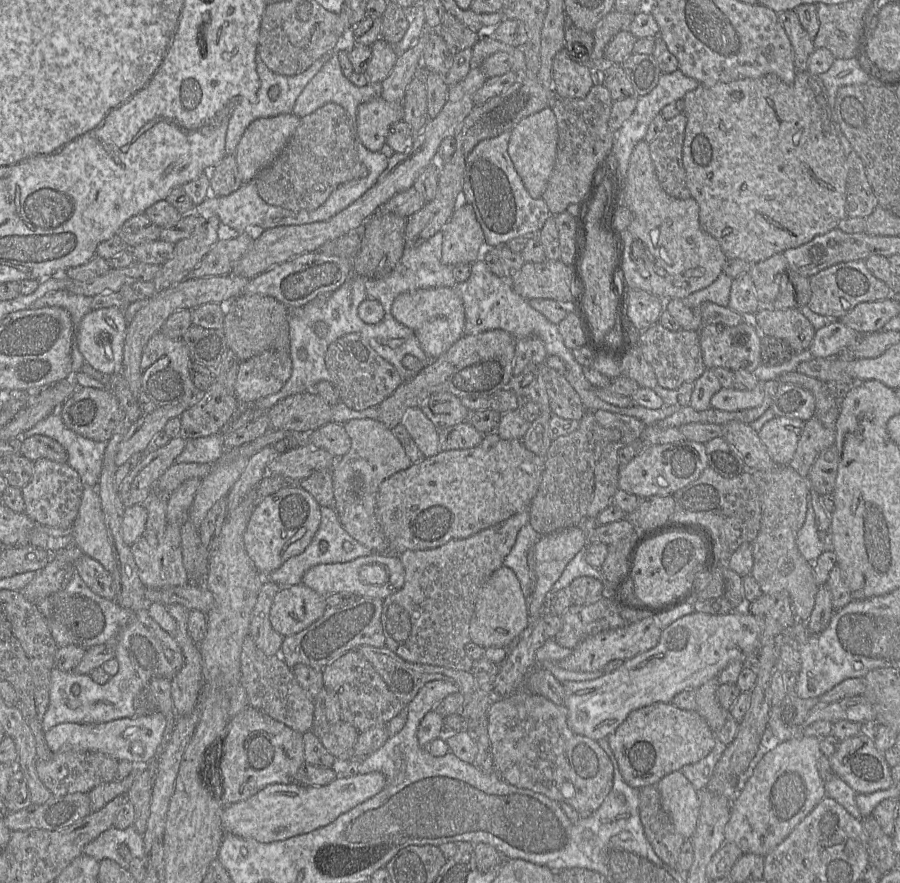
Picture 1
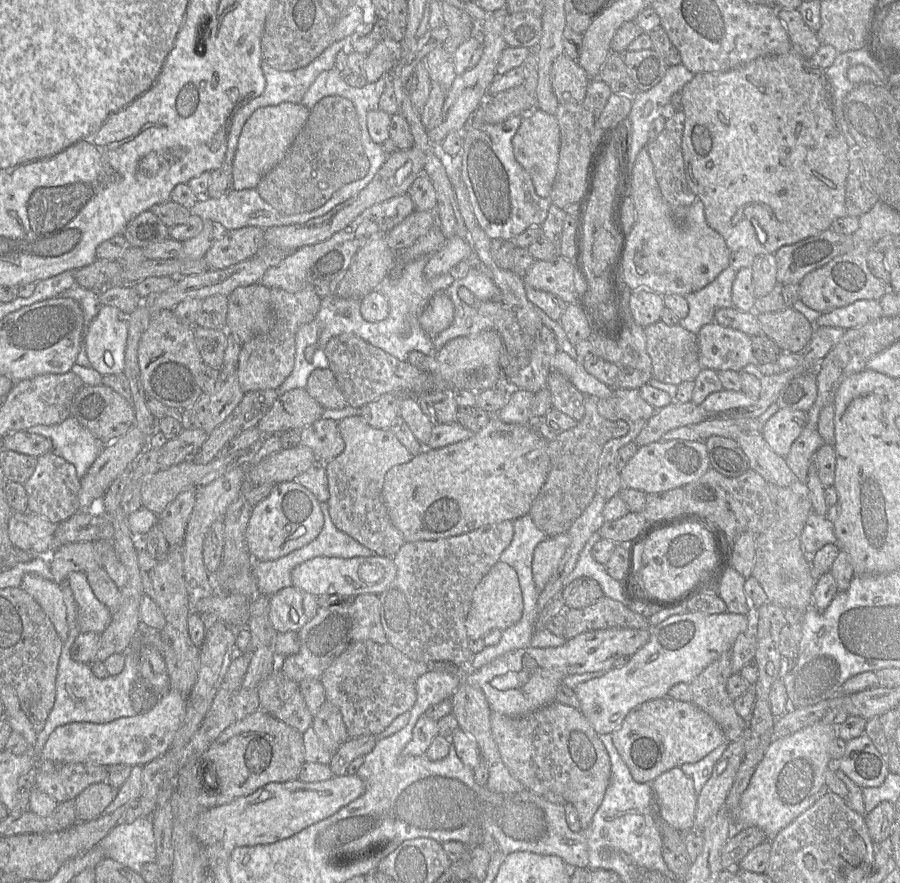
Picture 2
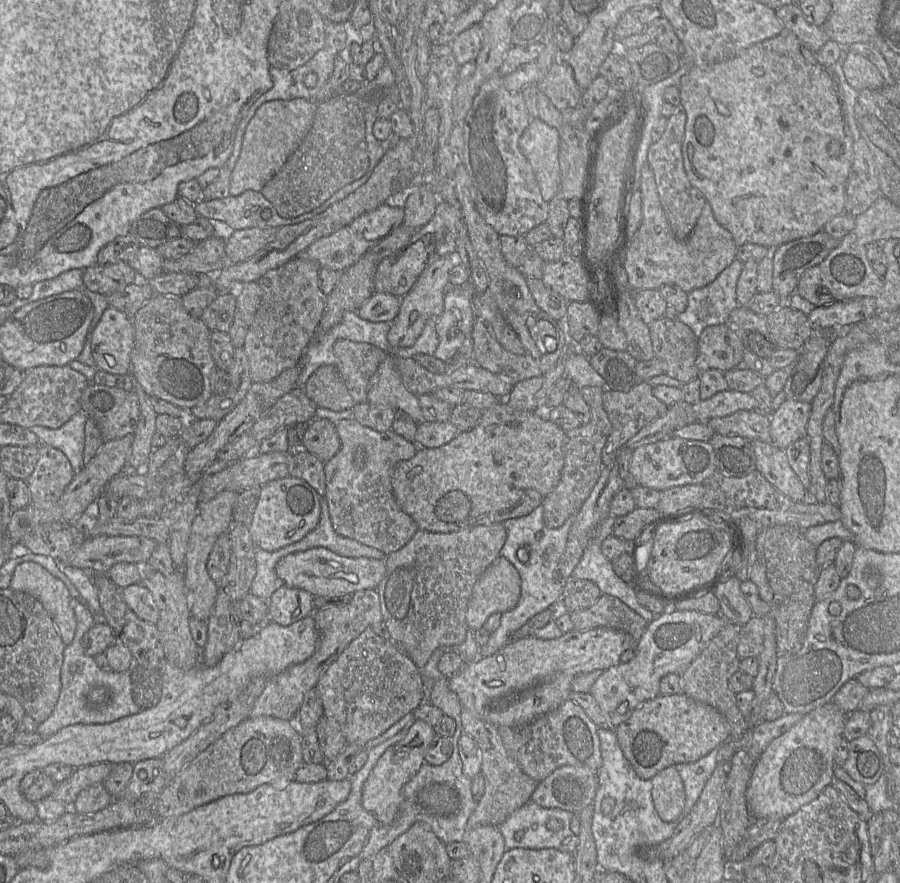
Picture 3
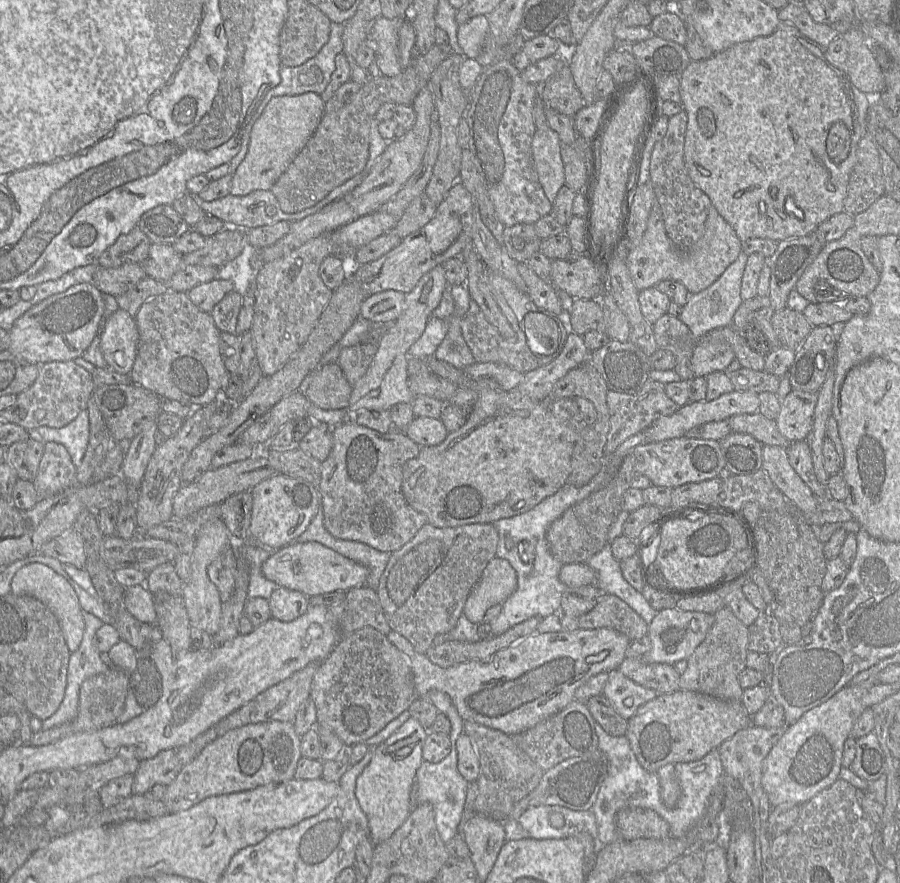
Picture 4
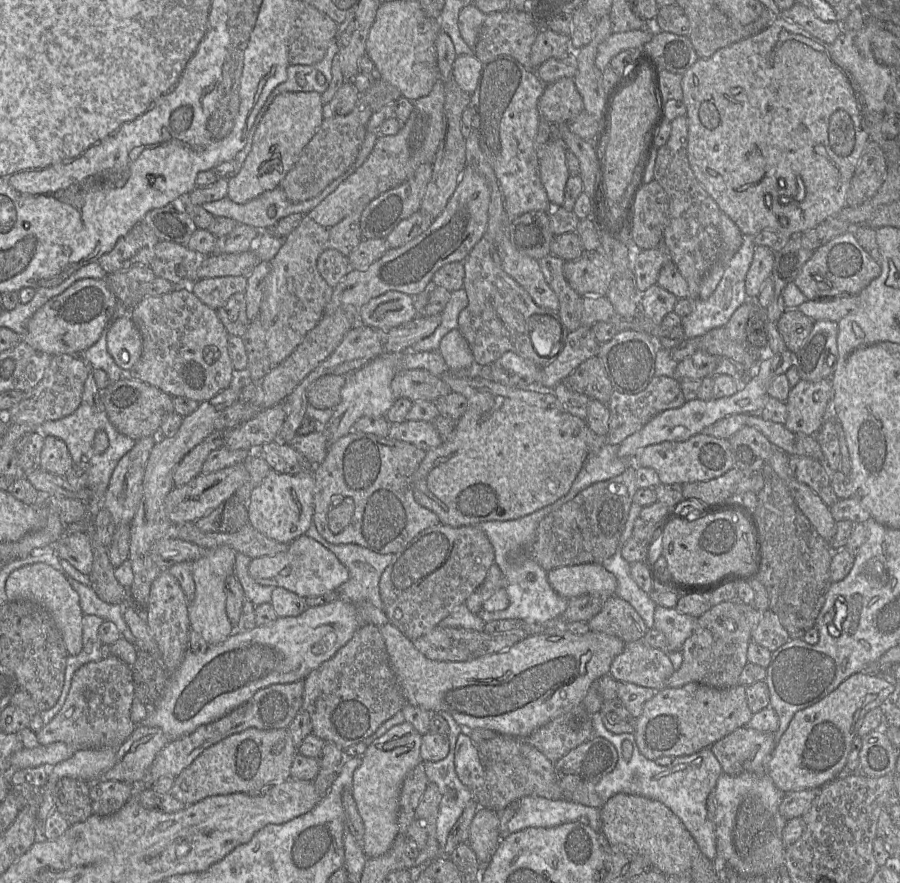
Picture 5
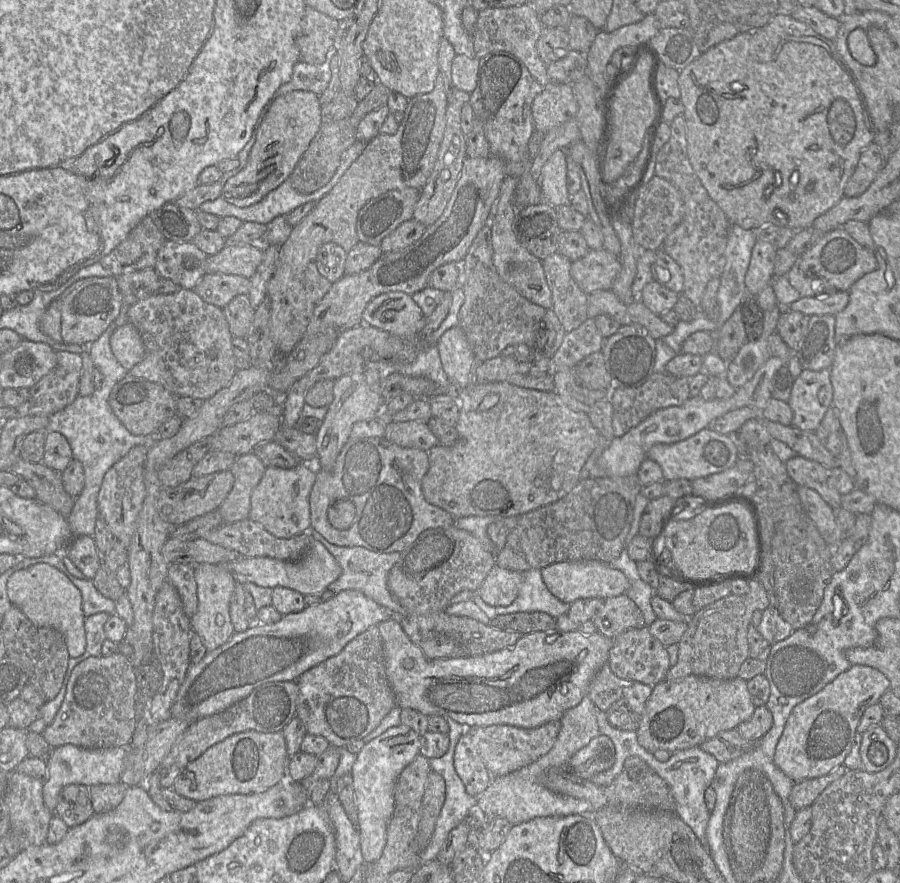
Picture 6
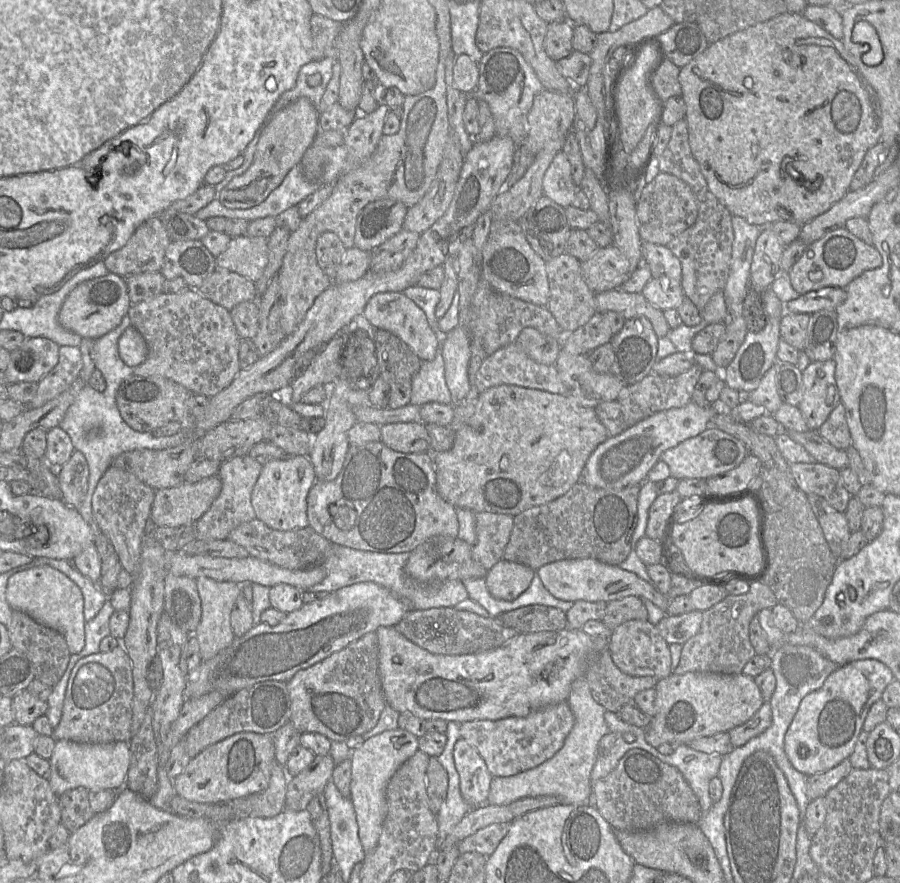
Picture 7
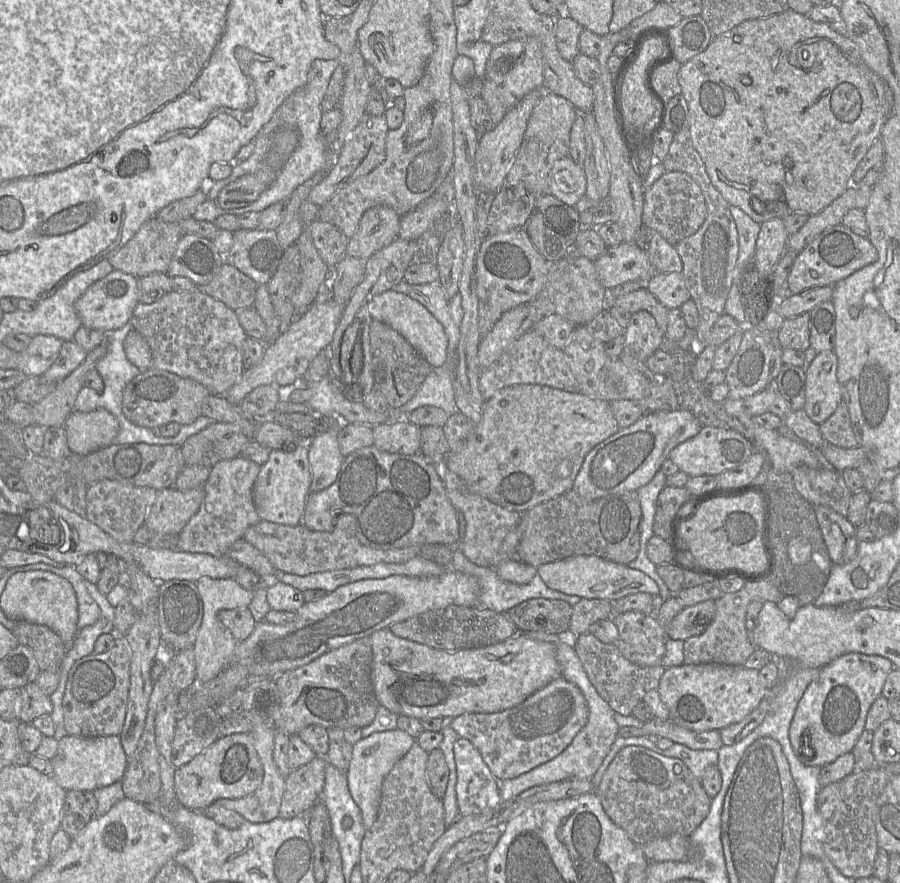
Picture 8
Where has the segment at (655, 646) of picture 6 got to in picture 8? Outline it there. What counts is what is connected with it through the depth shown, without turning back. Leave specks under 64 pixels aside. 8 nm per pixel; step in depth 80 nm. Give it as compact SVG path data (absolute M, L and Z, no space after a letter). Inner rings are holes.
M628 611L612 619L618 629L618 639L614 644L626 659L639 666L661 665L668 637L655 617L639 611Z

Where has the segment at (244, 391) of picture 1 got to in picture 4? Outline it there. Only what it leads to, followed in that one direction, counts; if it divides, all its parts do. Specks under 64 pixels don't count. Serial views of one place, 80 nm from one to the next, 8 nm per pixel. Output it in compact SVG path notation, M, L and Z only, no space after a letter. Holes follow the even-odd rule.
M324 234L259 269L255 278L254 317L250 332L263 376L281 369L315 328L333 294L321 280L319 268L325 257L334 254L342 255L331 241L330 234Z

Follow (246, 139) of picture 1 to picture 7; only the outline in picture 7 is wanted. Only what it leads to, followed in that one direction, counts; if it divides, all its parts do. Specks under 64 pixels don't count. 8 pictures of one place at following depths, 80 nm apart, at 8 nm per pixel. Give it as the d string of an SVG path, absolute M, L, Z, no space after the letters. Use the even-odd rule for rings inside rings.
M306 97L299 98L275 114L262 130L252 165L245 173L234 177L216 199L226 208L237 209L248 209L262 203L282 183L288 172L300 163L318 133L319 115Z

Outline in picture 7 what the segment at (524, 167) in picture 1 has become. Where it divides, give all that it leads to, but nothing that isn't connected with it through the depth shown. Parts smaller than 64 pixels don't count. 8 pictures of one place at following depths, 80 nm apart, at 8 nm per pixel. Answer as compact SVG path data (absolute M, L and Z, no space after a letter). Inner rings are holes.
M563 151L558 152L547 168L543 178L543 194L562 207L571 206L577 192L571 165Z

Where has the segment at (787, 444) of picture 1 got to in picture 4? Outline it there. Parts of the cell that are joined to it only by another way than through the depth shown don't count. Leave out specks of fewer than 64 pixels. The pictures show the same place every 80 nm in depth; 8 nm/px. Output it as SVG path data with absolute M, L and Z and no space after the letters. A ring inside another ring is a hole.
M792 390L781 401L781 410L776 418L776 424L780 433L791 442L805 440L812 430L813 416L818 399L818 392L804 392Z

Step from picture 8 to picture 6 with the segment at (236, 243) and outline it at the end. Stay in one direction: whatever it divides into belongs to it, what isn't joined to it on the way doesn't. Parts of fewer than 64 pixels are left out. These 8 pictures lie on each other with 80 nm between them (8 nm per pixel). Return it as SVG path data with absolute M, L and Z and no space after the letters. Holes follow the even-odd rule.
M227 240L227 245L220 252L213 256L208 256L206 262L206 274L223 273L227 275L239 275L250 279L255 274L258 266L262 262L263 254L264 251L261 247L252 244L232 244L228 243Z

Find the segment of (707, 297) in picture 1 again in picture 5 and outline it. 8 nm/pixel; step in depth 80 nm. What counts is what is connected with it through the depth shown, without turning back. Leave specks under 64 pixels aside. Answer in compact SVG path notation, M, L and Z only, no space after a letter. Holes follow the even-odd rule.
M743 235L740 249L730 260L714 293L706 300L694 300L692 312L682 317L681 326L684 329L684 338L700 337L712 329L725 327L733 313L748 300L745 280L753 260L755 247L754 236Z

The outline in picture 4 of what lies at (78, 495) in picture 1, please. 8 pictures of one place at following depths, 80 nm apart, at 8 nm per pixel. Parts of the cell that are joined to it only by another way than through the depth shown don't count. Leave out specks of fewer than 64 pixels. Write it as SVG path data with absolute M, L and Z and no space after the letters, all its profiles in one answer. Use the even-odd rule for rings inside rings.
M45 442L38 471L32 480L39 499L55 495L75 482L76 467L60 443Z

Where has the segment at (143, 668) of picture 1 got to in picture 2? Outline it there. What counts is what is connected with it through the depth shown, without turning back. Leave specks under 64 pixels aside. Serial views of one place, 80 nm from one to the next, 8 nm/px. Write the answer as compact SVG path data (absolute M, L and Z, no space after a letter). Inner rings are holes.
M71 572L67 584L78 607L77 624L80 633L103 633L109 626L113 613L94 595L85 572ZM140 622L139 631L125 654L125 666L121 673L109 675L106 678L97 678L88 663L76 662L71 658L70 649L76 639L74 628L71 628L67 639L63 642L62 652L58 662L56 676L56 698L54 706L46 720L45 726L36 736L36 743L32 752L37 755L38 751L45 745L50 734L60 726L73 722L88 722L94 724L105 724L122 717L137 715L130 699L130 690L133 683L140 676L139 647L141 644L152 645L162 653L162 642L158 630L146 627Z

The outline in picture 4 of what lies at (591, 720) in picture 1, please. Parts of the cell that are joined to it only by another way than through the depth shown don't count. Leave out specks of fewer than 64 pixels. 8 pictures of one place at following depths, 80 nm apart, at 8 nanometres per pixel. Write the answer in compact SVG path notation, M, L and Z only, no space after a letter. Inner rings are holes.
M675 607L660 610L648 624L647 635L651 641L651 648L641 658L647 663L666 663L674 665L687 658L694 652L704 640L706 634L714 622L713 614L682 611ZM614 669L608 672L602 695L610 701L621 717L629 720L641 705L654 699L658 693L635 683L618 669Z

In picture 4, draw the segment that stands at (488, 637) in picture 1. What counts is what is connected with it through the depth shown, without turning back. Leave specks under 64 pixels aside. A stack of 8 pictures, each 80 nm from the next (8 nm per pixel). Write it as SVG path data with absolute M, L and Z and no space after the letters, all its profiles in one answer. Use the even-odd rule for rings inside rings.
M494 557L485 567L481 578L471 590L463 609L463 614L475 624L483 622L486 611L496 605L503 604L517 588L517 574L506 559Z

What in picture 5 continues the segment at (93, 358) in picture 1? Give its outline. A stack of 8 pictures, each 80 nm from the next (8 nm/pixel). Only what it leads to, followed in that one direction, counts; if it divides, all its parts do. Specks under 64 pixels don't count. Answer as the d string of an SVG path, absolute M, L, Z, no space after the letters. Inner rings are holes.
M125 315L114 321L106 338L108 352L115 363L129 372L142 353L142 337L131 317Z

